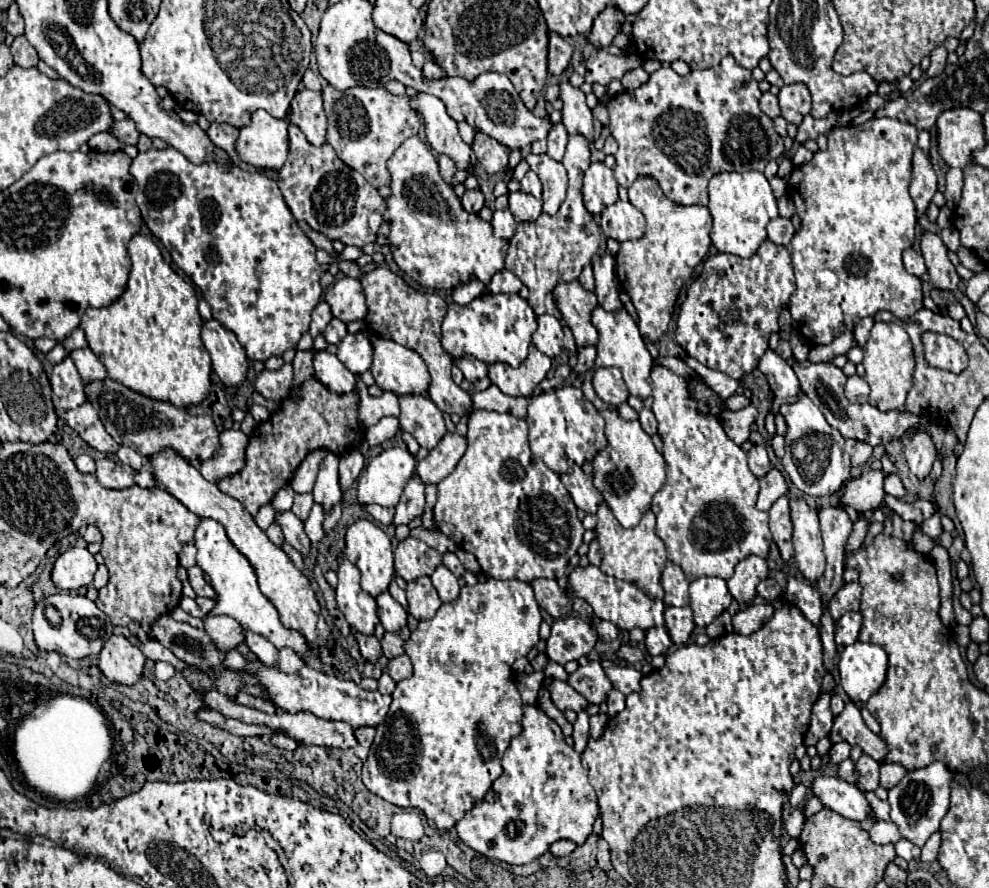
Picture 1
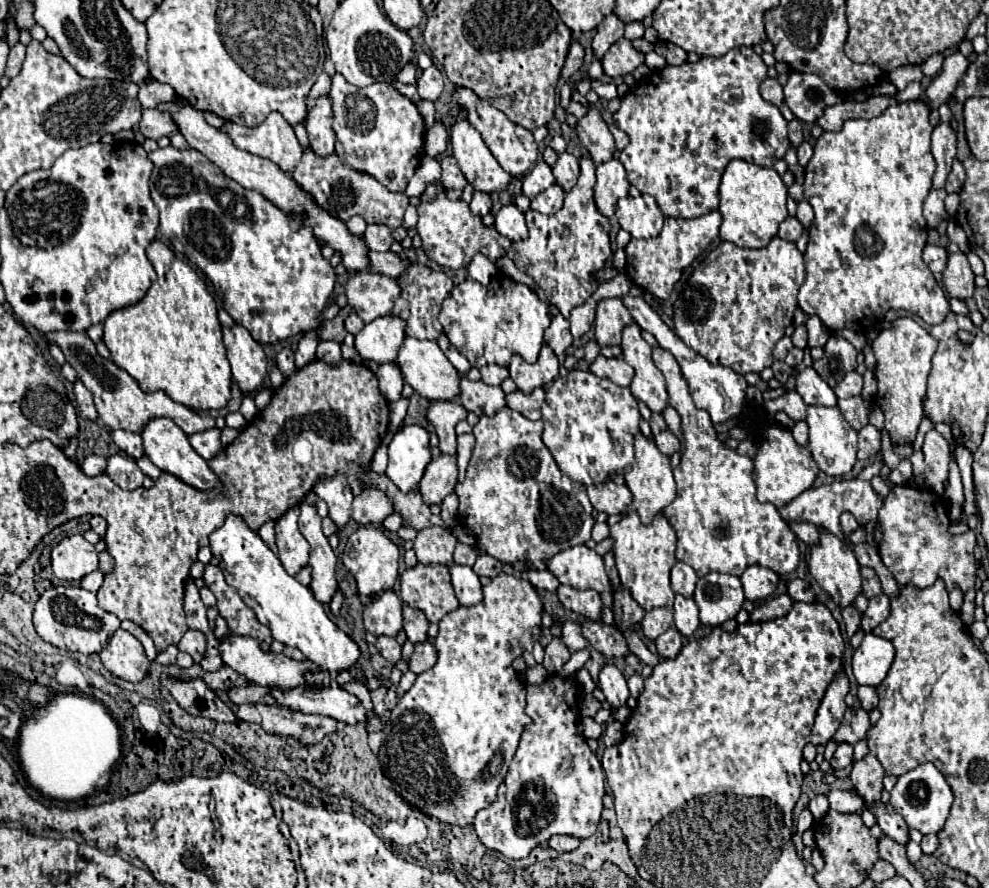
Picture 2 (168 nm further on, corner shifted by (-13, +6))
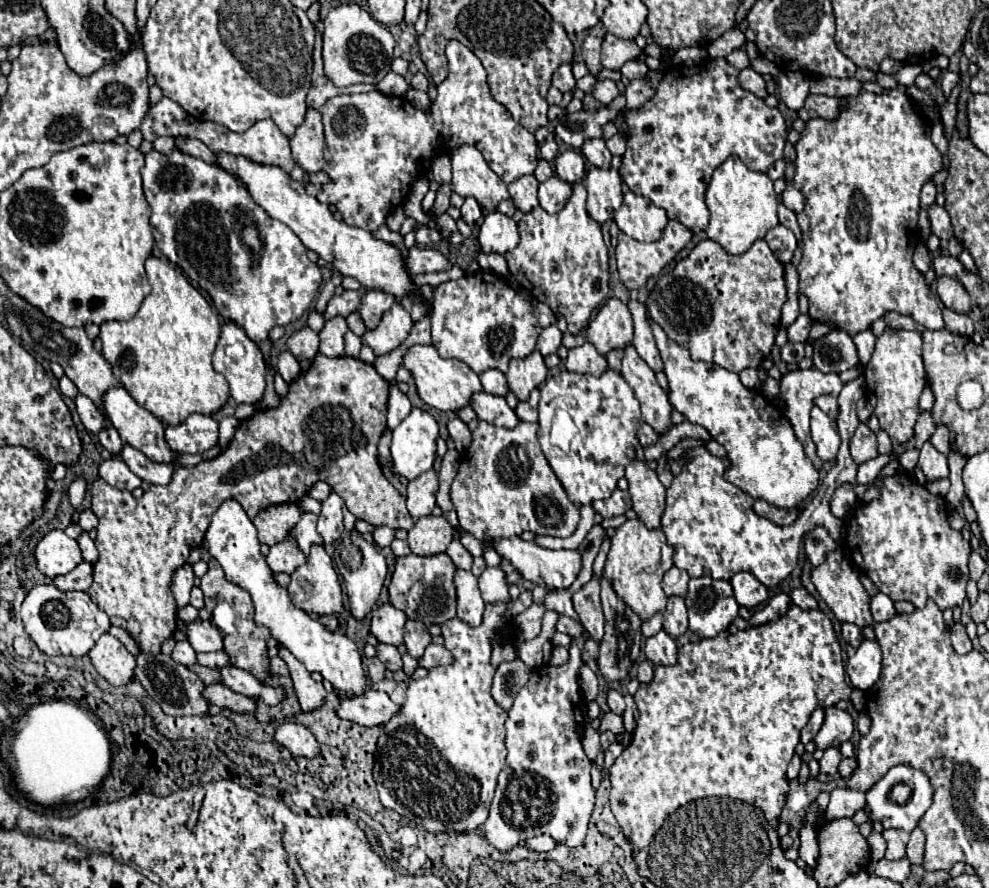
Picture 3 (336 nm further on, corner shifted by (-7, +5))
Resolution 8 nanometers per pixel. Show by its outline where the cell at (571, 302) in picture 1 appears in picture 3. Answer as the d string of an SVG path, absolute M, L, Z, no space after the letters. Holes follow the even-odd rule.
M607 299L587 327L587 339L601 355L615 347L625 347L627 343L631 343L631 335L631 313L619 299Z

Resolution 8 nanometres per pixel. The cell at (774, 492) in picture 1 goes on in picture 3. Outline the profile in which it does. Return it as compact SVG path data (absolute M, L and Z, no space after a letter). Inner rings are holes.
M647 319L655 335L657 347L665 363L669 383L669 399L673 407L691 423L705 427L715 441L727 449L731 467L725 477L749 493L753 499L763 499L775 507L799 507L817 489L819 471L807 459L803 445L797 441L789 421L773 403L759 393L749 391L739 381L739 375L719 365L693 361L685 347L667 339L667 333Z

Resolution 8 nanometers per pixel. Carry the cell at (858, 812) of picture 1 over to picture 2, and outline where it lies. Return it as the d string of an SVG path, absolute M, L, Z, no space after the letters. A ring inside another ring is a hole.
M877 802L877 806L873 808L873 814L877 818L877 824L881 826L883 834L899 844L907 844L909 842L909 826L905 824L905 820L901 818L901 814L897 814L893 810L893 806Z

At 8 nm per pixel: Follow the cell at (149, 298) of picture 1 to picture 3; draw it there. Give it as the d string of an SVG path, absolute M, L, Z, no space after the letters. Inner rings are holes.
M151 255L151 257L145 261L145 271L147 271L147 277L149 277L151 293L143 299L139 311L137 311L129 321L125 321L125 323L121 323L121 321L105 321L105 323L101 325L99 339L103 341L103 357L113 365L113 373L115 373L115 377L117 377L117 379L121 381L121 385L129 391L129 395L131 395L141 407L145 407L145 409L149 409L153 415L157 415L165 425L177 425L177 423L185 421L189 415L193 415L193 413L211 415L213 411L221 409L221 407L227 403L227 399L229 399L229 385L227 385L225 377L219 375L219 373L213 369L213 365L211 365L211 357L213 357L213 351L215 351L215 347L217 347L219 331L221 331L217 311L215 311L215 309L207 303L207 299L205 299L205 297L203 297L203 295L201 295L201 293L199 293L199 291L197 291L185 277L183 277L183 273L177 271L175 267L171 267L167 261L157 259L157 257Z

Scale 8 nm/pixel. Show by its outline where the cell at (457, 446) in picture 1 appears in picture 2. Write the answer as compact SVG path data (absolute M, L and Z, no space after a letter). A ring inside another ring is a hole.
M441 456L433 460L419 482L419 492L427 506L441 504L447 494L451 494L457 486L457 458Z

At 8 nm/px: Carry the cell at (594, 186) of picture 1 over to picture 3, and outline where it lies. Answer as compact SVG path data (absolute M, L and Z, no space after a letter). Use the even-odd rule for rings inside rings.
M593 167L585 177L587 213L597 223L605 223L621 207L623 191L617 169Z

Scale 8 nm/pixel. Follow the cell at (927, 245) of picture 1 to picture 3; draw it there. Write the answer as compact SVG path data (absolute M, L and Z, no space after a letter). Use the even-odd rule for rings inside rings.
M939 277L937 279L937 293L939 293L939 299L943 301L945 307L959 311L959 313L969 313L971 297L967 295L965 287L957 279Z

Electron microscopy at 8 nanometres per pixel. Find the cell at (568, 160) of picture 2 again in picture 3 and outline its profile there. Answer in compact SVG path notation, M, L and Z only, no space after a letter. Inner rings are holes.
M565 151L555 157L555 173L565 183L579 183L585 177L585 159L581 153Z

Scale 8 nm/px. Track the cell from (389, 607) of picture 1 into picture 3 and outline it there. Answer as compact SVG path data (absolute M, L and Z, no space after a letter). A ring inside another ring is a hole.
M409 619L405 623L405 645L411 657L419 659L425 651L425 647L431 643L431 635L427 631L427 627L423 627L423 623Z

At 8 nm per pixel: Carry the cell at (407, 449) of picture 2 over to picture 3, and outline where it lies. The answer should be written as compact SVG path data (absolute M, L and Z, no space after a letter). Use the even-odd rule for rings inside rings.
M411 409L411 413L393 429L393 441L391 441L391 463L393 463L393 473L401 475L405 479L417 479L423 471L433 467L435 459L435 441L439 437L437 421L423 409Z

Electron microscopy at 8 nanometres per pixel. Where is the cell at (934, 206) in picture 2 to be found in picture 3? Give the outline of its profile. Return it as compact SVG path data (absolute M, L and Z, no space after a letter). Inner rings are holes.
M939 205L929 207L929 223L931 223L931 231L939 239L951 239L953 237L953 227L951 227L949 215L943 207L939 207Z

